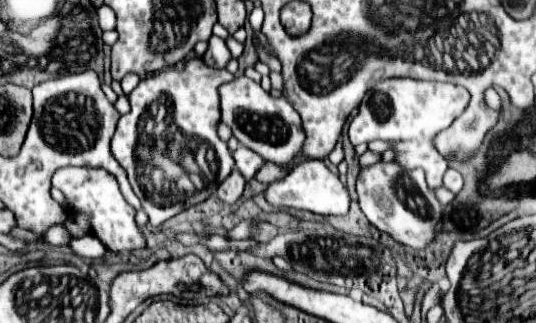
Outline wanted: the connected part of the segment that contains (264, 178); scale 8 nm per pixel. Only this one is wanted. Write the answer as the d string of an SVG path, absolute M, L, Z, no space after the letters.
M265 162L265 164L259 168L259 172L255 174L255 180L269 186L269 184L273 184L273 182L277 182L277 180L283 180L283 178L289 174L289 166L291 166L291 162L289 162L289 164Z

